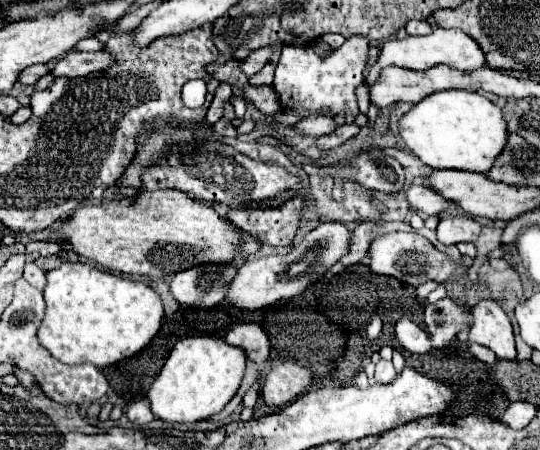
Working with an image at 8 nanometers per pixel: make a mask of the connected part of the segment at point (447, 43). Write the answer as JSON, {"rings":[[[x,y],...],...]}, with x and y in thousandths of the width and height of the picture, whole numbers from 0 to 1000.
{"rings":[[[811,60],[789,82],[752,82],[752,87],[715,91],[696,142],[685,153],[678,171],[678,187],[687,184],[683,178],[689,184],[696,180],[704,158],[722,144],[748,149],[748,153],[770,153],[770,158],[789,158],[789,153],[807,149],[807,144],[833,144],[833,149],[852,149],[852,153],[889,153],[900,144],[900,127],[896,127],[893,104],[859,69]]]}

